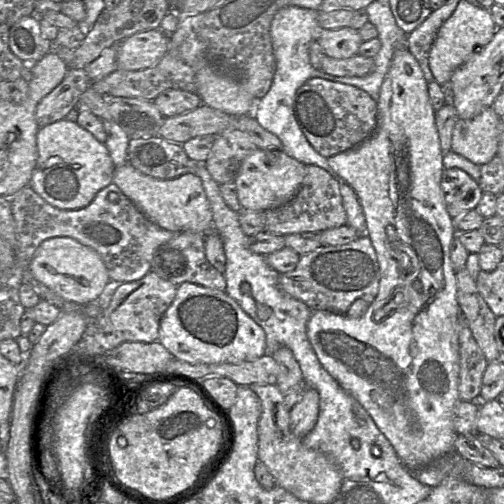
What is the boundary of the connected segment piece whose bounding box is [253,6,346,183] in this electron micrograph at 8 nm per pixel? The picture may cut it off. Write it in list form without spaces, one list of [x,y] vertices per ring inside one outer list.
[[[296,6],[284,7],[275,14],[271,22],[270,36],[276,59],[276,72],[267,94],[256,101],[253,116],[260,126],[281,140],[282,150],[287,155],[305,165],[322,167],[339,183],[346,183],[332,170],[328,158],[319,154],[309,143],[300,129],[293,111],[296,91],[312,78],[313,66],[310,63],[309,45],[313,40],[317,40],[323,31],[318,24],[318,15],[318,11]]]

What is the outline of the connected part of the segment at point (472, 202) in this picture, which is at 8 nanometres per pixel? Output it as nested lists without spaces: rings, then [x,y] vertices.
[[[459,168],[443,169],[440,185],[447,212],[454,221],[475,209],[483,194],[477,181]]]

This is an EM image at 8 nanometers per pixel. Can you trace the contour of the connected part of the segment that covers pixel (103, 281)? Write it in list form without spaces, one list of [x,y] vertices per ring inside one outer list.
[[[53,237],[43,241],[31,259],[29,270],[36,280],[58,296],[80,305],[100,302],[113,285],[99,254],[70,237]]]

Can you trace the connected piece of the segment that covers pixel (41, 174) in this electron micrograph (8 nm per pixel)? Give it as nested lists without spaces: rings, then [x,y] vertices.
[[[66,119],[40,127],[38,157],[30,180],[31,188],[46,202],[63,210],[76,210],[91,203],[96,194],[113,183],[115,165],[106,145],[77,122]]]

